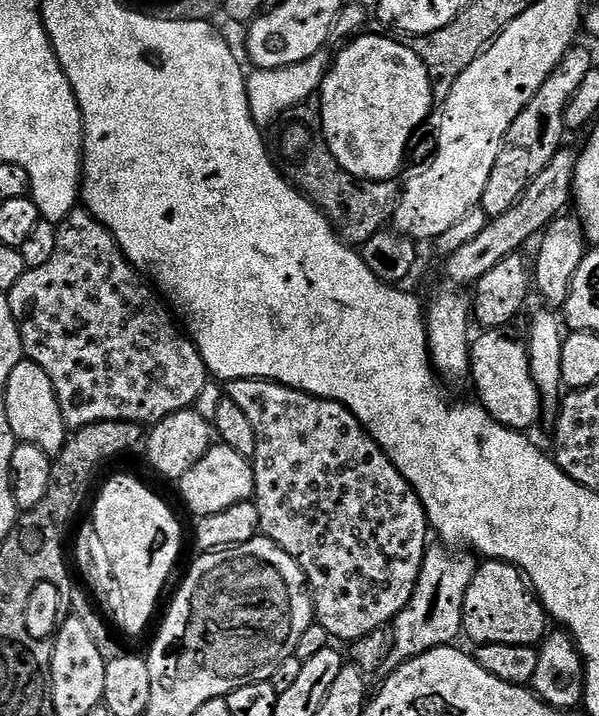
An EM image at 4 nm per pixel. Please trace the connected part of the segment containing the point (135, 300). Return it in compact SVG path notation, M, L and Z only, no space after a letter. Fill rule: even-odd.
M77 210L69 214L64 220L59 221L56 233L58 234L58 246L54 250L54 254L50 258L50 262L46 262L44 265L38 266L37 268L27 269L22 274L22 278L18 278L16 285L14 285L14 287L8 291L6 295L8 297L8 301L10 302L10 310L16 319L16 324L20 327L20 337L22 338L22 346L24 347L25 357L34 361L34 363L38 366L42 366L42 370L46 370L46 374L50 374L50 382L54 386L54 394L58 398L58 406L62 406L62 418L64 419L64 423L72 430L85 428L91 424L97 424L98 422L110 422L111 420L121 420L122 422L130 422L131 424L138 424L141 426L151 426L158 423L158 421L162 418L166 418L170 414L181 412L183 408L193 407L196 403L196 399L199 398L199 394L202 393L202 388L210 381L208 368L205 366L204 360L200 357L200 352L196 349L196 345L193 344L191 339L189 339L189 337L178 327L173 313L166 307L165 301L154 291L153 285L146 282L145 277L141 275L141 273L137 272L136 269L133 268L132 263L125 258L124 253L120 250L120 247L116 245L116 239L112 237L112 232L109 228L98 223L93 216L88 215L87 211Z

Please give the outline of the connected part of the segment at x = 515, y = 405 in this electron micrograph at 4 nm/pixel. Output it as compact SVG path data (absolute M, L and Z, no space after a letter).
M490 328L479 333L481 336L471 341L470 344L470 384L476 387L475 399L489 414L493 416L497 424L512 428L516 432L527 433L542 416L540 407L540 395L538 388L534 386L534 378L530 374L530 358L528 357L528 345L523 339L516 340L512 330L503 328Z

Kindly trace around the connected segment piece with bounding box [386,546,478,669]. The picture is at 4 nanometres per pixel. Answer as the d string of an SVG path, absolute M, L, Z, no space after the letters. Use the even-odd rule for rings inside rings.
M452 546L439 547L429 547L414 586L414 594L390 625L390 651L386 661L389 669L398 668L405 660L413 660L435 648L451 645L455 641L452 639L461 635L464 627L462 606L466 590L476 573L478 560L467 551Z

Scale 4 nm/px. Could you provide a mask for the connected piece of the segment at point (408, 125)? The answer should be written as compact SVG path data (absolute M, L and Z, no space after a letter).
M362 34L349 41L345 48L333 61L331 68L325 73L324 81L320 87L320 114L321 114L321 135L323 143L326 144L335 160L344 170L356 179L362 180L387 180L391 181L400 168L408 144L414 132L423 124L429 116L432 108L434 110L435 100L433 98L432 80L429 78L429 70L409 45L404 45L378 34Z

